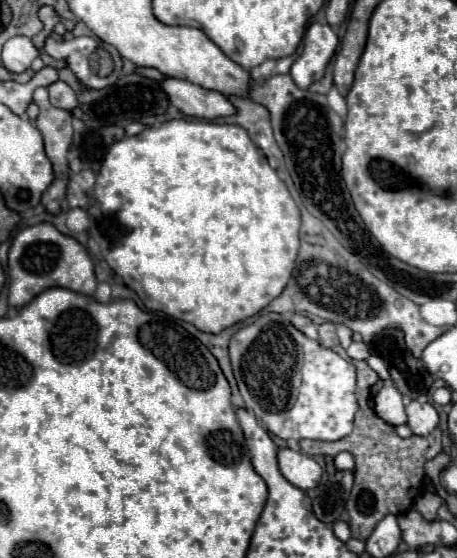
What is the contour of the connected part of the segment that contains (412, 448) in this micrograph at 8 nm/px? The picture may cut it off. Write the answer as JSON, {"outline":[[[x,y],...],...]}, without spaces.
{"outline":[[[325,321],[319,325],[319,343],[325,349],[333,349],[335,353],[339,353],[343,359],[351,361],[357,367],[357,391],[355,393],[357,393],[357,399],[361,401],[361,407],[355,413],[353,435],[347,435],[347,437],[343,437],[339,441],[331,441],[331,443],[303,439],[303,441],[299,441],[299,447],[307,455],[331,455],[331,457],[335,457],[341,451],[349,451],[355,457],[355,485],[353,485],[353,491],[349,497],[351,509],[347,509],[347,513],[349,513],[351,535],[359,541],[367,541],[373,527],[385,515],[405,513],[413,505],[413,499],[419,495],[419,487],[423,481],[425,461],[429,461],[441,453],[441,431],[435,429],[429,437],[419,437],[419,435],[411,435],[407,439],[399,437],[395,433],[395,425],[383,421],[373,411],[369,389],[379,379],[377,373],[365,361],[355,361],[345,353],[345,349],[341,349],[335,323]]]}

